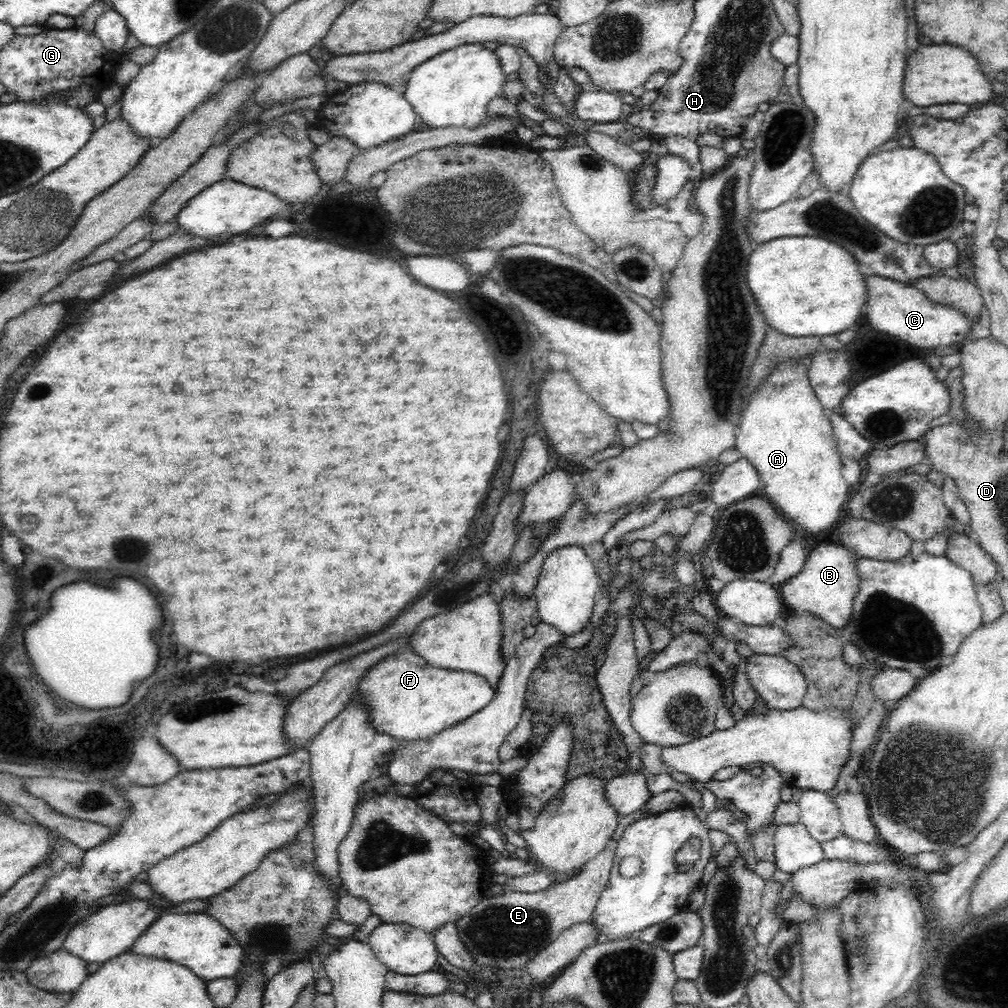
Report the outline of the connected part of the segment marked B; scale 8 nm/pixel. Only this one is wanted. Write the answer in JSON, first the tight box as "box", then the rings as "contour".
{"box":[780,545,860,630],"contour":[[[842,545],[817,546],[808,556],[797,576],[782,584],[780,596],[785,612],[803,612],[824,621],[828,626],[840,630],[850,620],[852,600],[858,592],[860,579],[854,569],[854,558],[850,558]]]}

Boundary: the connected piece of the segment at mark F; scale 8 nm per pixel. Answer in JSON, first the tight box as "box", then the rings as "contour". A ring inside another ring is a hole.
{"box":[350,651,494,742],"contour":[[[409,651],[400,656],[384,656],[374,666],[369,666],[359,678],[350,702],[365,706],[370,729],[393,736],[397,741],[420,742],[482,711],[494,695],[482,675],[434,668]]]}

